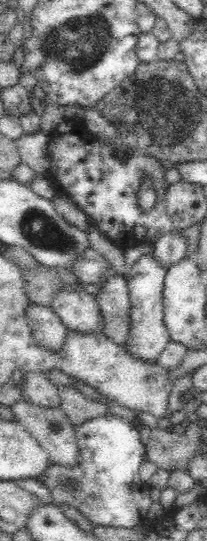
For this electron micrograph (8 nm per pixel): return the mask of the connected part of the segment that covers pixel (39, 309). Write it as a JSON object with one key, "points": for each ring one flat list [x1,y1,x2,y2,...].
{"points":[[30,303,26,307,26,318,36,343,52,354,58,354,66,343,67,327,54,313,52,307]]}

